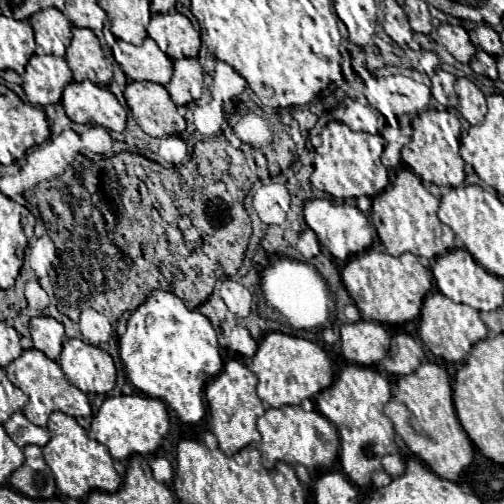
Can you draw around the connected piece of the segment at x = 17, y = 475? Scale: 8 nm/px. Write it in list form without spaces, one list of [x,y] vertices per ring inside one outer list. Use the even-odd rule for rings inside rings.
[[[40,446],[24,448],[24,464],[10,476],[14,490],[22,492],[28,498],[54,498],[56,482],[50,468],[44,462]]]

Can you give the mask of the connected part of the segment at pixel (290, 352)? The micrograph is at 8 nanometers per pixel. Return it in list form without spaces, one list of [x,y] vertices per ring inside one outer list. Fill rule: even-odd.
[[[270,332],[264,336],[258,352],[252,358],[252,372],[260,380],[256,386],[260,400],[272,408],[300,404],[302,400],[312,398],[320,390],[328,388],[334,381],[332,361],[320,346],[282,332]]]

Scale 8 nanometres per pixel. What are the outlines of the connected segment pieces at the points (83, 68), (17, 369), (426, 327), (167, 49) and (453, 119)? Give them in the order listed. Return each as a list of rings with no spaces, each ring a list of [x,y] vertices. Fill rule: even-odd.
[[[88,28],[72,30],[72,44],[66,48],[66,62],[76,82],[90,80],[98,86],[108,86],[112,80],[112,64],[106,60],[96,34]]]
[[[36,348],[24,350],[20,358],[16,358],[14,362],[10,362],[10,364],[6,366],[6,374],[8,374],[10,382],[12,382],[16,388],[20,388],[20,390],[28,396],[28,404],[22,408],[22,412],[24,412],[24,416],[26,416],[32,424],[36,424],[36,426],[46,426],[48,416],[50,416],[54,410],[60,410],[60,412],[64,412],[64,414],[68,414],[68,416],[74,416],[74,418],[78,418],[78,416],[88,418],[88,416],[92,414],[92,408],[90,408],[90,402],[88,402],[86,394],[84,394],[82,390],[78,390],[76,386],[72,386],[72,384],[64,378],[60,366],[58,366],[54,360],[46,358],[46,356],[44,356],[40,350],[36,350]]]
[[[430,292],[424,298],[422,306],[422,320],[420,320],[420,340],[430,348],[432,354],[448,360],[448,362],[462,362],[470,348],[488,336],[488,330],[484,322],[480,320],[478,310],[466,306],[466,304],[456,304],[450,298],[446,298],[440,292]]]
[[[180,12],[154,14],[148,24],[148,36],[172,60],[198,58],[200,34],[194,30],[192,22]]]
[[[426,108],[426,110],[422,110],[422,112],[418,112],[418,114],[400,114],[400,116],[398,116],[398,114],[396,114],[396,116],[398,118],[403,116],[403,115],[409,115],[410,116],[410,125],[413,128],[413,134],[411,136],[410,142],[408,142],[408,144],[406,144],[406,146],[404,146],[404,148],[402,148],[402,160],[404,160],[404,162],[406,162],[406,164],[408,164],[408,166],[410,166],[410,168],[412,168],[412,172],[414,172],[414,174],[418,174],[418,176],[420,176],[420,178],[422,178],[422,180],[424,180],[424,182],[430,182],[430,184],[436,184],[436,186],[460,186],[460,184],[462,184],[462,182],[464,182],[464,160],[462,160],[462,158],[460,158],[460,154],[459,154],[459,146],[460,146],[459,129],[461,128],[460,120],[454,114],[450,113],[449,111],[440,112],[440,111],[437,111],[435,109],[431,109],[431,108]]]

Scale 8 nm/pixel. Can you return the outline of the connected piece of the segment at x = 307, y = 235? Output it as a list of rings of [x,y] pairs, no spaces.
[[[306,228],[304,232],[300,232],[296,246],[298,246],[298,252],[300,252],[304,258],[314,258],[314,256],[320,254],[318,238],[316,238],[316,234],[314,234],[310,228]]]

